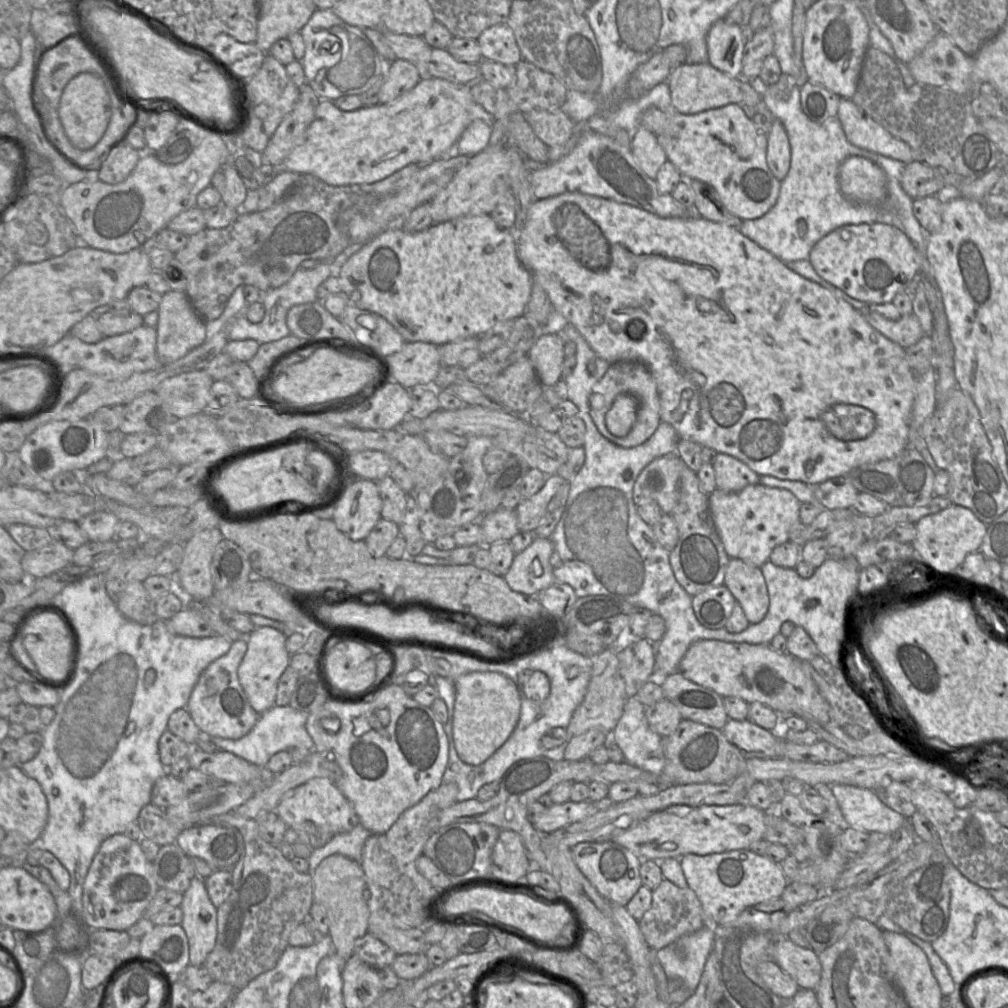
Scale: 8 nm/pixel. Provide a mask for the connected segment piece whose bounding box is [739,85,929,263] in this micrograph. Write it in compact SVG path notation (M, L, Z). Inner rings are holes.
M797 85L791 88L787 101L772 95L763 95L761 100L786 130L791 161L789 172L781 181L776 204L762 217L742 221L739 230L745 237L782 262L789 263L808 260L813 246L839 227L883 223L903 231L916 250L925 256L929 235L913 215L913 199L901 187L905 163L852 145L847 140L837 116L821 124L811 121L801 109L800 87ZM851 156L868 159L884 171L887 178L887 195L881 204L855 203L841 193L838 170L841 163Z

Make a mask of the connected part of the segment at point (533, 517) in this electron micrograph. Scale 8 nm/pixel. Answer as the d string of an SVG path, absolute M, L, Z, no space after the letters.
M557 474L546 476L543 488L531 498L522 500L515 509L520 532L532 532L539 526L548 504L566 481Z

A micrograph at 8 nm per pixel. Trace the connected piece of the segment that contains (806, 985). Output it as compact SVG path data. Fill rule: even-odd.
M790 939L772 946L772 960L786 972L800 989L814 990L821 979L822 966L818 953L795 945Z

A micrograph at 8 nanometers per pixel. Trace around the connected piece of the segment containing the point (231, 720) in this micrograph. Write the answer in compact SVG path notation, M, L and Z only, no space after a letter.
M245 636L234 641L230 650L220 658L210 663L201 673L195 684L186 710L195 725L211 737L236 740L245 736L258 720L258 714L248 702L242 686L239 683L237 670L247 651Z

